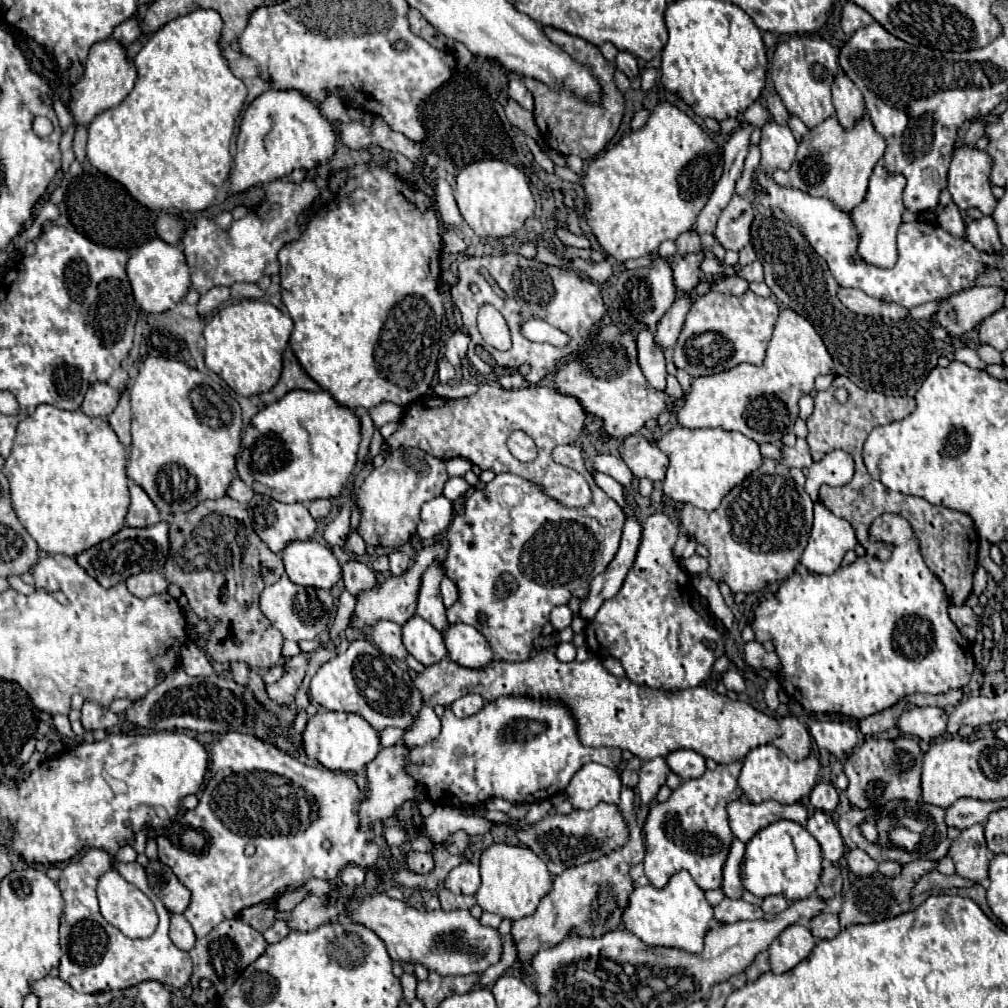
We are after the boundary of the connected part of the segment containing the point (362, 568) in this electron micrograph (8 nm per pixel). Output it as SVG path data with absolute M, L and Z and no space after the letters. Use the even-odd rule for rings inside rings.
M350 559L350 561L342 563L342 571L344 571L344 585L352 595L376 585L374 571L368 565L364 565L362 561Z

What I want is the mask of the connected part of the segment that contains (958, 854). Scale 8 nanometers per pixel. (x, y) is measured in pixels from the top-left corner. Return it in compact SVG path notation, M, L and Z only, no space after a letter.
M972 825L964 829L950 845L948 855L956 865L956 873L974 883L982 883L988 877L988 847L984 839L984 827Z

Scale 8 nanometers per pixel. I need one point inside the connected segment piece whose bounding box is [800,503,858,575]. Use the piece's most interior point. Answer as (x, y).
(831, 537)

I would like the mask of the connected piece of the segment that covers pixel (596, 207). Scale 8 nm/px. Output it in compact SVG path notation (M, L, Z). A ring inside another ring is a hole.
M660 103L640 131L624 135L618 145L600 153L580 175L580 185L584 187L584 195L588 199L586 223L602 245L602 251L616 261L652 255L658 251L662 241L676 239L696 223L696 217L706 205L720 175L722 149L716 141L686 113L670 103Z

